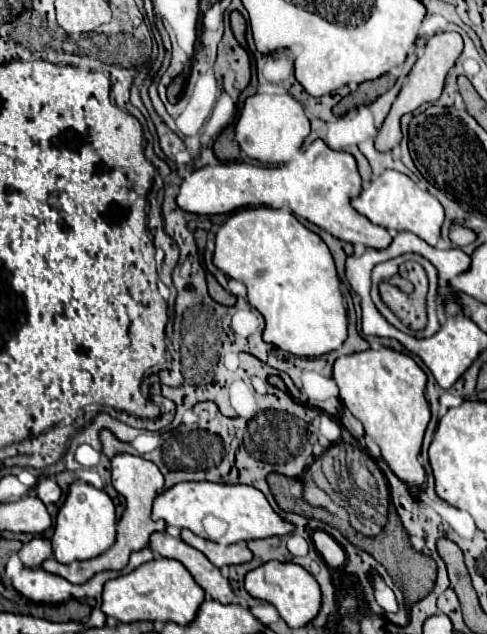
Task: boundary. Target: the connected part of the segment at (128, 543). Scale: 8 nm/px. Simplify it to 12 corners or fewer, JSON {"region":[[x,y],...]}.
{"region":[[115,454],[113,486],[127,500],[117,542],[105,554],[43,568],[73,584],[125,568],[165,522],[151,520],[163,474],[153,462]]}

